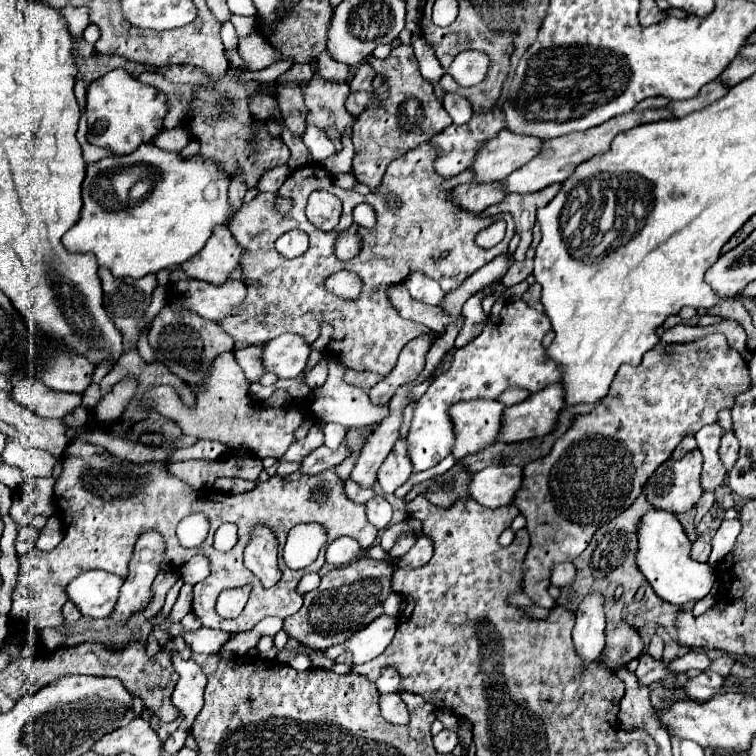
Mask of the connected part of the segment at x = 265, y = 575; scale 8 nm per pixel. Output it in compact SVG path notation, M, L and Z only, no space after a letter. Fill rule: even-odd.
M258 526L252 534L250 544L244 550L244 564L252 570L260 582L270 588L280 580L280 568L276 562L278 540L266 526Z

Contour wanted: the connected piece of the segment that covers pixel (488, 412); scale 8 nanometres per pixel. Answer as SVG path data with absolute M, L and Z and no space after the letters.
M470 400L450 408L456 432L452 454L456 456L456 460L478 454L480 450L496 442L504 408L506 406L498 400Z

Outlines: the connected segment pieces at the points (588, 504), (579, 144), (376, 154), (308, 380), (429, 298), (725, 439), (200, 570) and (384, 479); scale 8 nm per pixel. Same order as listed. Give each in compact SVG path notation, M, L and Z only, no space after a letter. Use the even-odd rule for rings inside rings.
M710 334L690 344L658 342L656 348L644 354L640 366L620 366L608 396L592 412L574 416L572 426L554 442L550 454L524 468L524 484L514 500L514 506L526 516L526 528L532 540L524 560L524 594L530 596L534 604L550 610L554 606L554 598L548 594L550 568L554 564L572 562L582 554L594 532L636 500L652 472L672 456L680 440L688 434L696 434L704 424L718 422L720 410L732 410L736 394L748 390L750 384L748 364L728 346L722 334Z
M650 108L650 110L644 110L644 112L628 112L628 114L622 114L620 118L612 118L612 122L604 122L604 126L594 126L592 130L584 130L584 132L572 132L572 134L564 134L560 138L552 138L548 142L544 142L544 148L542 152L530 160L528 164L524 164L522 168L518 168L516 172L512 172L502 184L506 188L506 192L518 192L518 194L530 194L530 192L536 192L536 190L542 190L544 186L550 186L554 182L564 182L566 178L572 176L572 172L576 170L578 164L586 162L588 158L594 158L596 154L604 154L610 150L610 144L614 140L616 134L620 132L626 132L630 128L636 128L640 124L646 124L646 122L658 122L658 120L664 120L664 118L674 118L672 112L668 108Z
M412 46L394 48L388 58L384 58L384 62L370 56L368 64L374 68L374 72L378 72L378 76L388 80L390 98L378 106L368 106L364 114L358 116L352 132L352 142L356 148L352 170L362 184L366 184L370 190L376 190L386 172L386 166L392 160L400 158L422 142L432 140L436 134L440 134L440 130L452 124L452 118L436 98L434 86L420 76Z
M324 350L322 358L318 360L318 364L304 374L302 382L304 382L308 388L314 390L314 388L318 388L318 386L322 386L322 384L326 382L326 376L328 376L328 360L330 360L330 358L326 356L326 350Z
M414 272L406 278L404 282L412 294L414 300L424 302L424 304L438 304L444 298L444 290L440 288L440 284L428 276L424 276L422 272Z
M724 432L718 452L720 452L720 458L726 464L726 468L732 470L736 458L738 458L738 442L736 442L736 436L732 432Z
M201 554L192 557L181 567L184 583L195 585L204 580L210 573L210 562Z
M398 438L386 462L378 470L378 484L386 494L392 494L398 486L402 486L412 474L412 462L408 462L408 442L406 438Z

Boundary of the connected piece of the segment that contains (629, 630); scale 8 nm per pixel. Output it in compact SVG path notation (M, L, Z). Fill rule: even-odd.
M624 620L606 624L606 656L604 662L616 670L622 664L628 664L632 658L642 654L644 642L640 632Z

